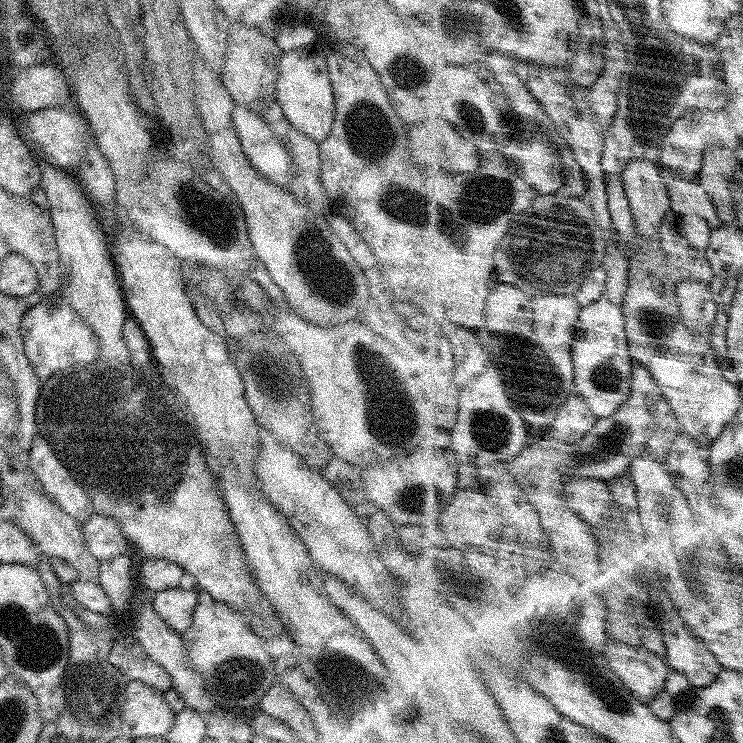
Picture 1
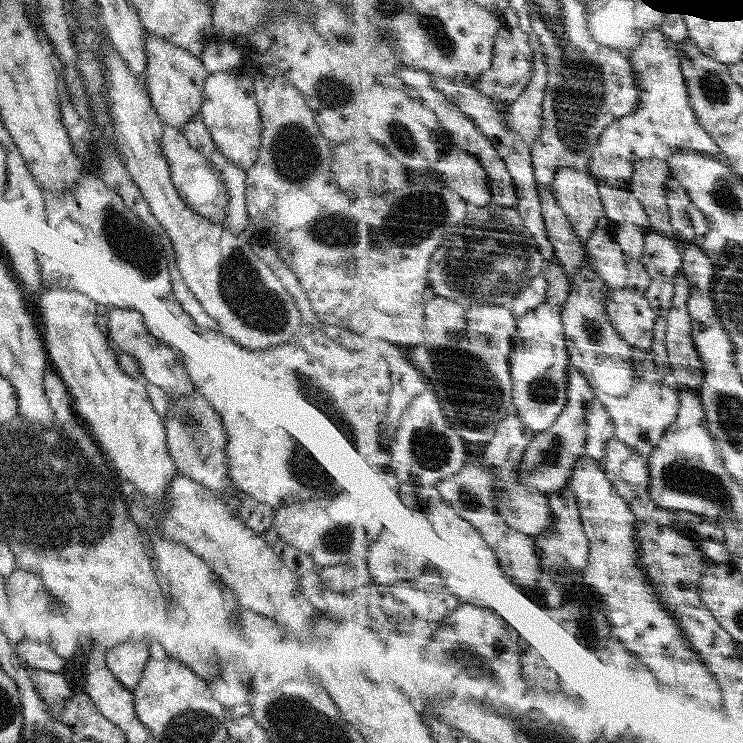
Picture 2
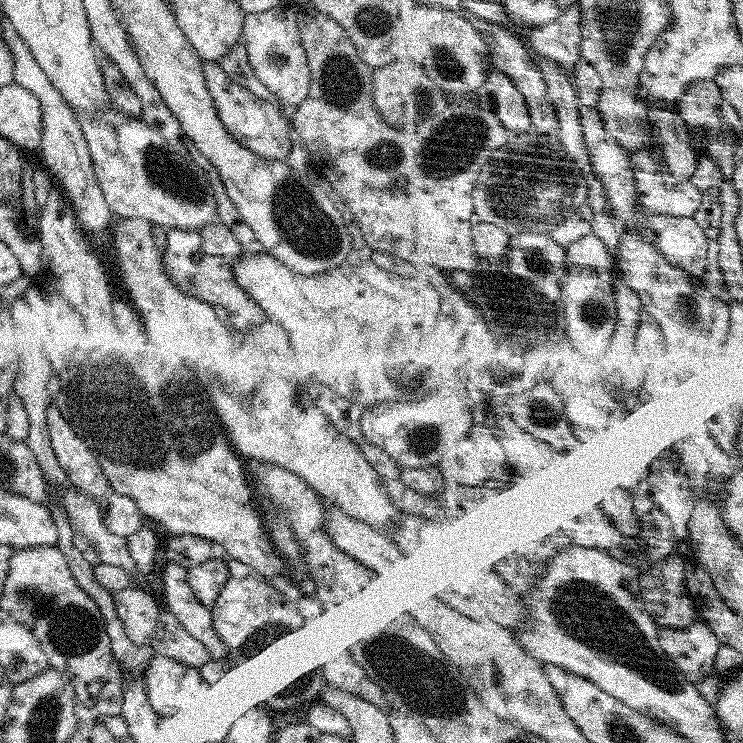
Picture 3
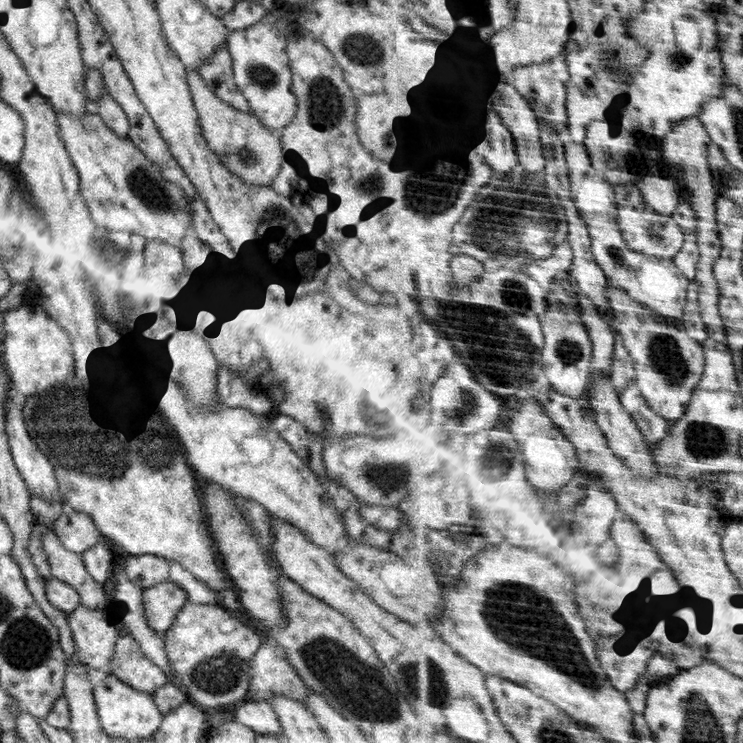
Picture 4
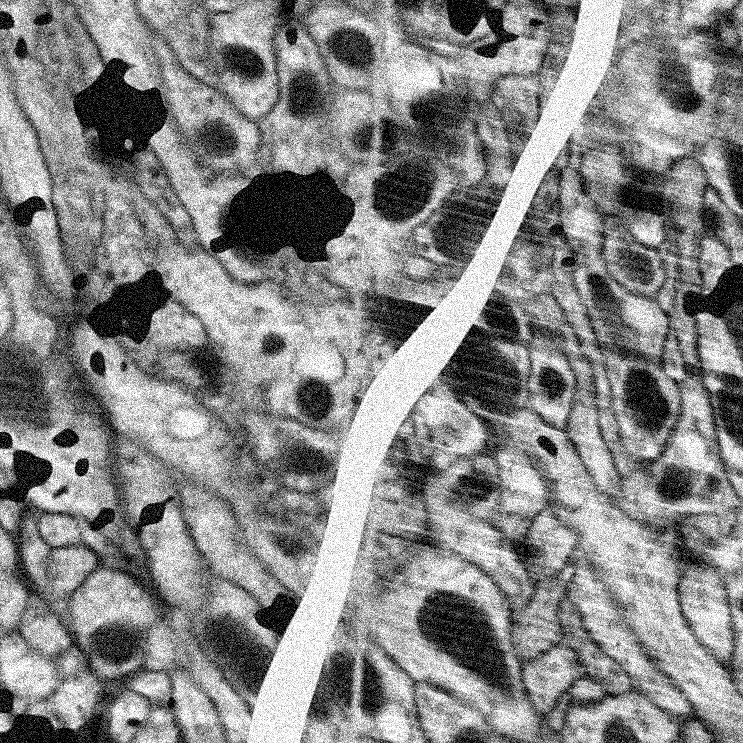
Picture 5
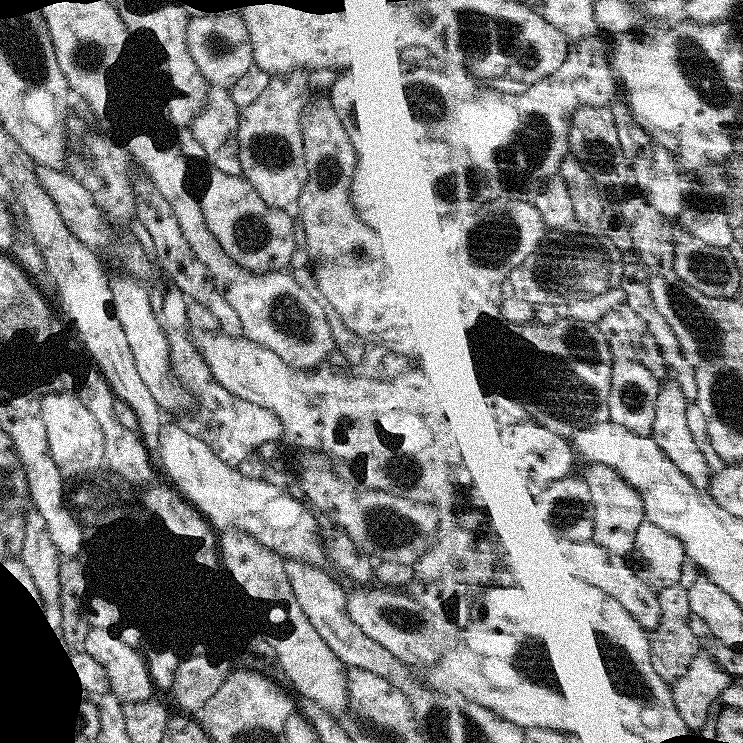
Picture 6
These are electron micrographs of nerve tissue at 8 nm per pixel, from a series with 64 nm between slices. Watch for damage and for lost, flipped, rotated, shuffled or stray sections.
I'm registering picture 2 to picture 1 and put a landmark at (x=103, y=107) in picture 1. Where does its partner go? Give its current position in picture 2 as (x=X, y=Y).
(x=35, y=135)

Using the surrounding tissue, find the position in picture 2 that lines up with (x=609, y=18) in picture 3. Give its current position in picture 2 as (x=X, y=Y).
(x=565, y=98)

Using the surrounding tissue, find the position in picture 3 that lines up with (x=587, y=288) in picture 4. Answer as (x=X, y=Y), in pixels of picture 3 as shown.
(x=608, y=251)

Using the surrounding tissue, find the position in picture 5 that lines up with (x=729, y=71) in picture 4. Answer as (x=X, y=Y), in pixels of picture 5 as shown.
(x=738, y=116)

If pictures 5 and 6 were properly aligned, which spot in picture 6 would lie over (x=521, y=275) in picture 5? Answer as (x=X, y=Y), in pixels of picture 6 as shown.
(x=600, y=296)

